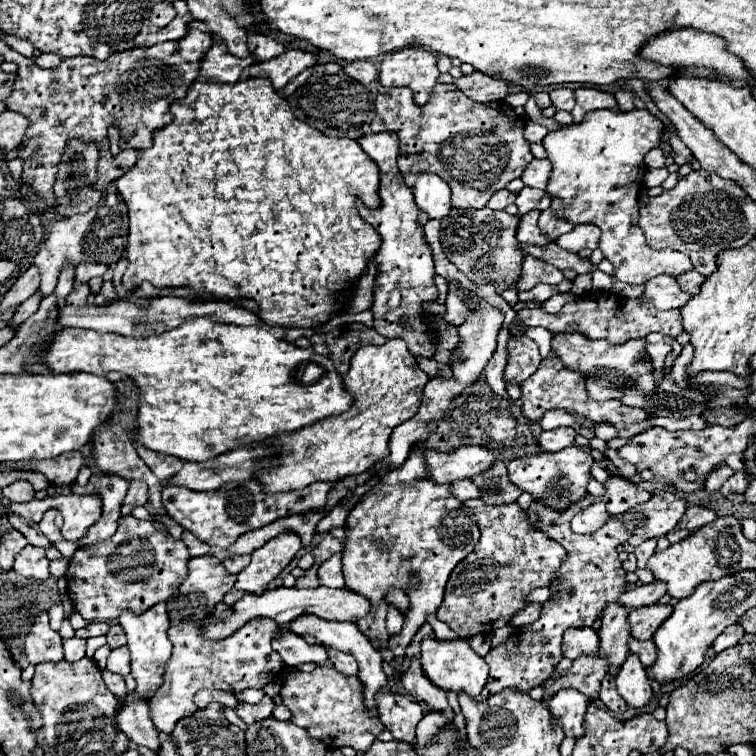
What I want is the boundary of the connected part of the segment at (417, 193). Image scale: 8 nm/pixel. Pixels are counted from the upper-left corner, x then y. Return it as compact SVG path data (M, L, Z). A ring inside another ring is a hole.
M422 173L414 185L414 197L420 211L424 211L430 219L440 221L452 211L448 185L438 175Z

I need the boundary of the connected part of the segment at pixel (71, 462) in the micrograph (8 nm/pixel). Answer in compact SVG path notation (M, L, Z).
M76 451L76 453L64 453L52 459L44 459L44 461L28 461L28 463L14 463L12 467L16 469L32 469L32 471L40 471L48 477L50 483L54 485L70 485L76 481L78 469L86 463L86 459Z

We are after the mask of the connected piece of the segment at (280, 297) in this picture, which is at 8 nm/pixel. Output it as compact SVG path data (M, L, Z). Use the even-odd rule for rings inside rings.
M246 79L234 85L224 83L200 83L196 81L186 99L172 105L174 121L164 129L154 133L154 145L138 153L138 163L116 179L118 193L128 205L130 215L130 235L128 235L128 269L124 273L122 285L128 291L136 291L144 281L152 283L156 289L176 289L176 287L192 287L196 301L238 301L252 299L258 303L258 317L268 325L284 325L284 327L304 327L304 329L320 329L332 317L340 313L344 307L344 295L348 295L348 287L356 283L360 275L364 275L368 263L380 249L380 235L358 215L356 201L360 199L368 209L380 207L380 197L376 195L380 187L380 173L376 163L362 151L358 141L354 139L334 139L324 133L308 127L304 121L298 121L282 95L278 95L268 79Z

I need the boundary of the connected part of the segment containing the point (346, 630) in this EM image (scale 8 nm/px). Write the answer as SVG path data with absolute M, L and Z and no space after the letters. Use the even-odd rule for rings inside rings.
M304 615L304 617L298 617L294 619L290 625L288 625L290 631L296 631L298 635L312 635L316 637L322 645L328 645L328 647L334 647L338 651L344 651L344 653L350 653L356 661L358 661L358 679L362 681L364 685L364 703L366 703L366 709L372 711L372 715L376 715L376 699L374 695L386 687L386 673L382 671L382 655L372 647L372 643L368 641L366 635L362 635L358 631L358 627L354 623L338 623L338 621L324 621L316 615Z

